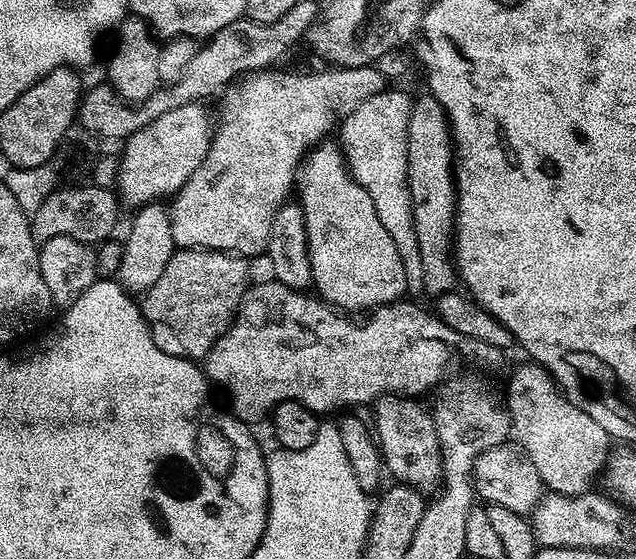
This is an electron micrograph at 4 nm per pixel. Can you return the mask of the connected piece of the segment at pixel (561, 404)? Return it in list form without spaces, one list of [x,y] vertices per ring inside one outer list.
[[[526,361],[523,367],[518,367],[510,375],[510,384],[506,387],[506,403],[504,399],[504,410],[510,414],[510,430],[512,432],[512,439],[520,448],[523,455],[526,455],[532,461],[532,465],[536,465],[536,473],[540,473],[542,478],[542,486],[547,492],[555,491],[561,495],[584,495],[591,490],[590,487],[594,483],[594,478],[603,474],[606,466],[606,460],[610,457],[612,450],[612,440],[610,434],[601,425],[596,425],[596,421],[592,421],[592,417],[588,417],[588,413],[584,413],[584,409],[580,409],[576,405],[572,405],[572,401],[568,401],[566,396],[558,390],[558,384],[543,367],[538,366],[533,361]]]

